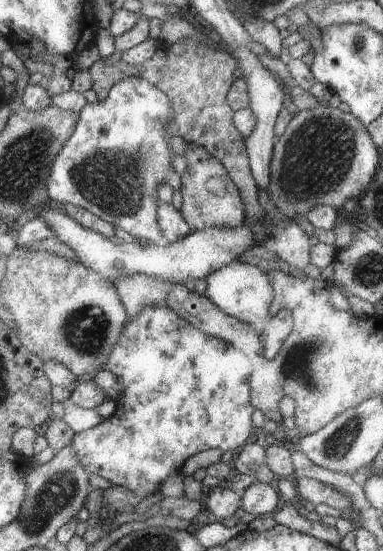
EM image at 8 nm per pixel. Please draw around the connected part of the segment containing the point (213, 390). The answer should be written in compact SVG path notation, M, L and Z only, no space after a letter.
M143 307L135 317L127 317L127 323L123 325L121 335L119 335L113 351L109 353L109 357L107 357L107 361L103 365L103 370L107 370L113 373L117 379L121 379L124 387L123 393L116 400L117 409L115 409L113 416L103 419L101 423L92 429L75 433L70 444L73 447L75 457L83 465L87 474L98 475L123 488L130 488L134 491L139 490L142 496L146 497L158 492L163 481L171 473L181 471L185 461L188 461L189 457L209 449L219 449L221 452L231 451L233 453L241 445L244 446L247 438L251 435L254 408L250 403L250 386L248 383L250 374L252 373L250 360L239 349L233 347L231 343L199 331L199 329L187 323L183 317L179 317L177 311L173 313L173 309L167 309L167 307Z

